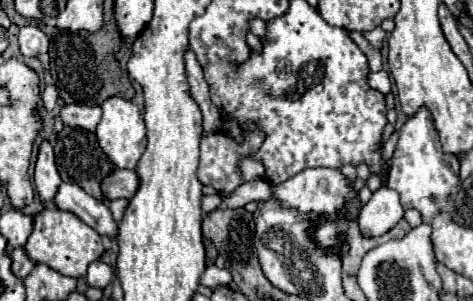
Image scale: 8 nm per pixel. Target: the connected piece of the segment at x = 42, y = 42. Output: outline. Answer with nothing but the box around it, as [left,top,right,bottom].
[18,25,48,57]

